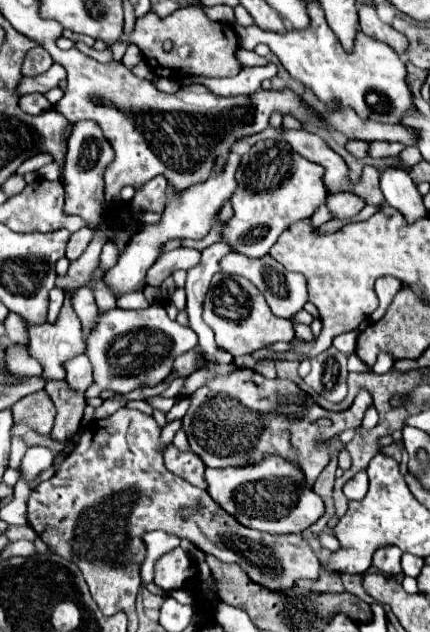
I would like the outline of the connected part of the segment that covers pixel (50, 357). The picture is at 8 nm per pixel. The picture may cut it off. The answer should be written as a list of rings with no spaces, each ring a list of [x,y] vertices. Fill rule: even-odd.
[[[66,293],[64,311],[60,313],[60,319],[54,325],[42,323],[42,325],[30,325],[28,327],[28,337],[30,337],[28,353],[30,353],[30,357],[34,357],[42,365],[42,377],[44,379],[64,379],[64,363],[68,359],[72,359],[72,355],[80,355],[80,351],[86,351],[80,319],[74,313],[68,295],[70,293]]]

